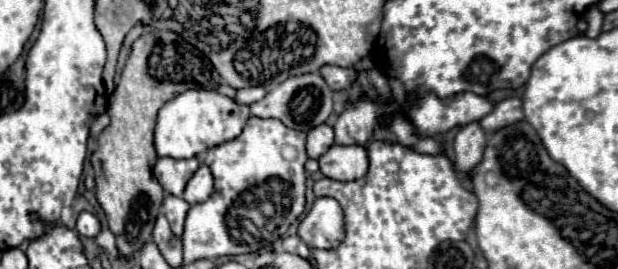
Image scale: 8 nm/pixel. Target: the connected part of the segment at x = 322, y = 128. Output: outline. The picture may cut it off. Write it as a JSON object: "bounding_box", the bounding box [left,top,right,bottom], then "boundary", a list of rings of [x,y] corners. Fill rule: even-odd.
{"bounding_box":[306,124,334,158],"boundary":[[[320,124],[308,132],[306,152],[308,158],[320,158],[334,144],[334,130],[328,124]]]}

